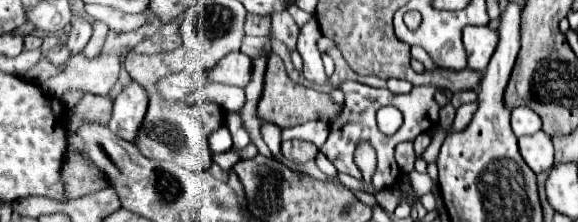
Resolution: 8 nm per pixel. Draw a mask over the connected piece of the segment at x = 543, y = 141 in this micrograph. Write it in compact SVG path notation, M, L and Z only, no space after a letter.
M543 130L533 136L521 136L519 152L535 174L545 172L553 166L553 142Z

